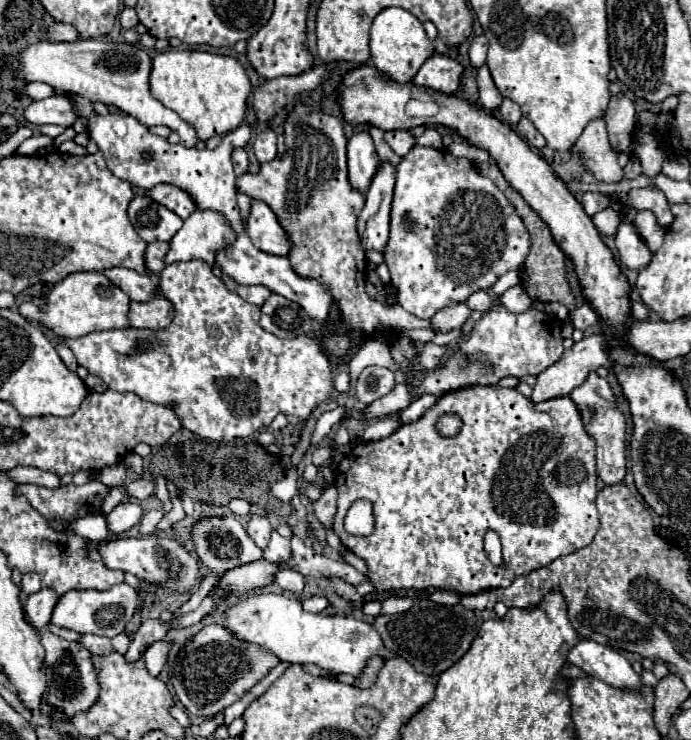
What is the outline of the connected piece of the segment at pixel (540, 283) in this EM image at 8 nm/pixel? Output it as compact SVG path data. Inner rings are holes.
M483 162L483 164L477 164L477 168L479 168L479 172L481 172L483 176L491 178L491 180L497 184L497 188L507 196L507 200L515 206L519 218L525 222L527 232L529 232L529 236L531 236L531 252L527 254L525 264L523 264L523 268L521 268L521 272L519 272L519 276L521 276L521 286L523 286L525 292L531 296L531 300L537 300L537 302L559 302L559 304L563 304L569 312L573 312L573 310L577 308L577 298L575 298L575 294L573 294L573 290L571 290L571 286L569 286L569 278L567 278L567 256L565 256L565 252L557 246L557 242L553 240L549 226L533 212L533 208L523 200L523 196L521 196L519 192L515 192L515 190L505 182L503 174L499 172L499 168L497 168L495 164Z

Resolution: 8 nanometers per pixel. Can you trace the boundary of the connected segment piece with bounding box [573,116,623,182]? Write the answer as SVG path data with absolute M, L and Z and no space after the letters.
M603 116L587 124L587 128L583 130L583 134L579 136L573 148L581 152L585 166L593 172L597 180L601 182L621 182L623 180L623 168L619 166L617 154L611 150L611 144L607 140L607 128L605 128Z

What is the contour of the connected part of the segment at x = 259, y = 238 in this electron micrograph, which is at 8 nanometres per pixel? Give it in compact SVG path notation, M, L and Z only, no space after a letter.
M253 200L247 218L247 234L251 242L263 252L277 256L287 256L289 252L289 242L285 238L285 232L265 202Z

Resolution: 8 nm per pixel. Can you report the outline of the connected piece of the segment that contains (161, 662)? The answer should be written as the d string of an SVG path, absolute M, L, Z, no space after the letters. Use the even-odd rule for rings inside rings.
M155 642L153 646L149 646L143 654L143 660L147 664L147 672L151 676L159 676L159 672L165 668L167 662L167 652L169 652L169 644L167 642Z

